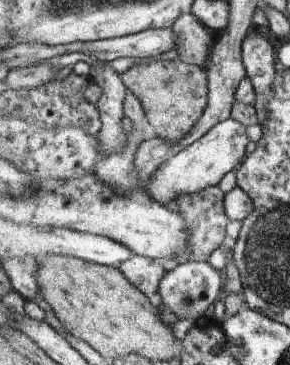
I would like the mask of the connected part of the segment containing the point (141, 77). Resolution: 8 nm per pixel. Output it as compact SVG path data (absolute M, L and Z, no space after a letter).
M180 59L141 63L121 73L120 77L126 89L134 90L141 97L148 125L154 127L162 139L171 142L185 138L209 104L209 73L206 68Z

